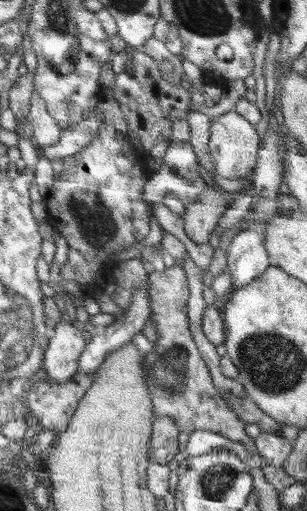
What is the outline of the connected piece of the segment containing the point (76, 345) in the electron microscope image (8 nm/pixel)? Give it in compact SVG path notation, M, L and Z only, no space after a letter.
M62 321L45 357L44 371L48 378L68 383L74 374L80 372L80 359L89 342L71 321Z

